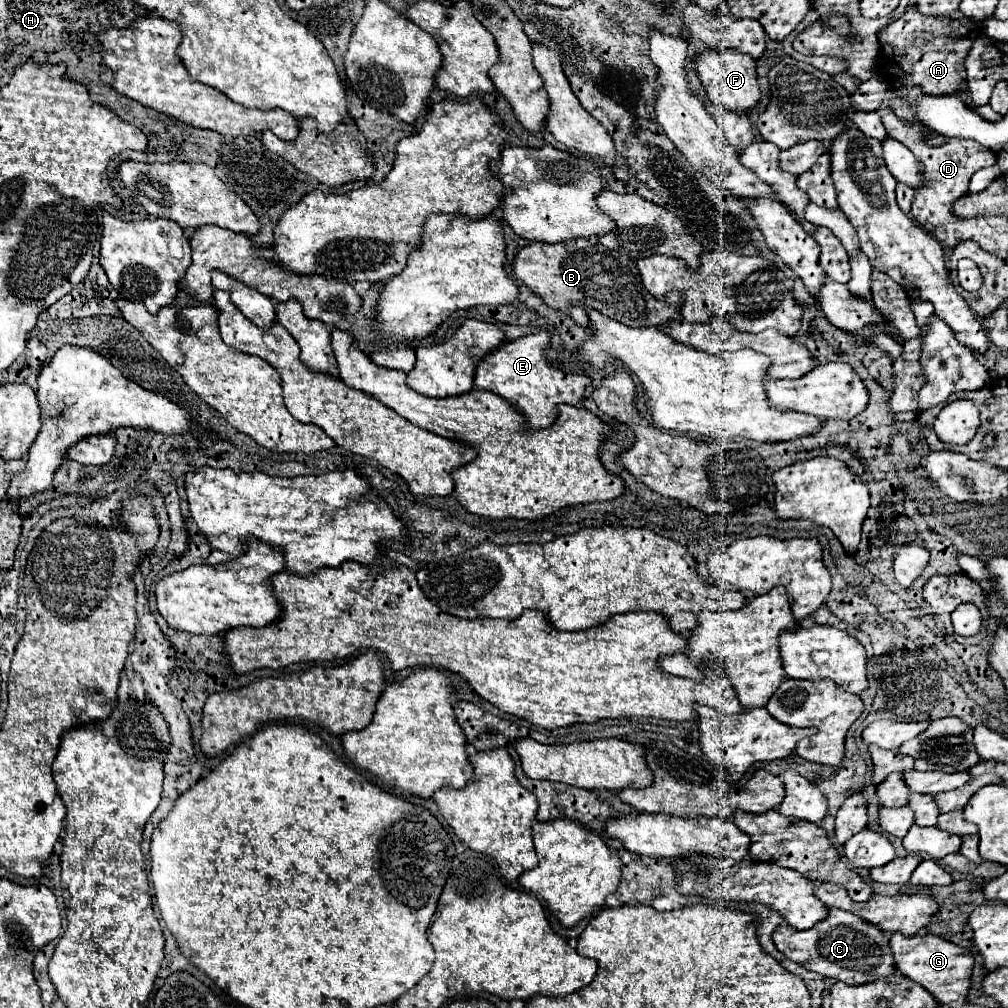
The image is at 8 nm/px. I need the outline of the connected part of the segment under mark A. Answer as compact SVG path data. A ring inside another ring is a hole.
M909 7L899 19L891 21L883 31L879 31L879 63L877 63L877 71L889 79L891 83L899 83L899 85L919 85L922 92L927 91L929 95L963 95L963 103L973 109L975 113L979 113L985 121L997 123L1003 117L999 113L995 113L989 105L985 105L983 109L977 109L971 99L967 97L967 77L965 77L965 57L971 49L971 43L981 35L981 25L975 23L973 19L965 17L959 9L955 9L951 15L923 15L917 11L917 7Z

